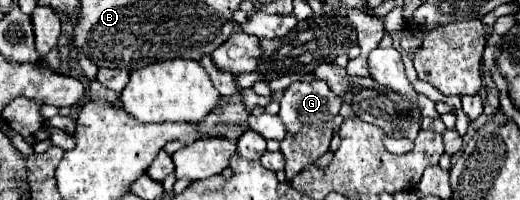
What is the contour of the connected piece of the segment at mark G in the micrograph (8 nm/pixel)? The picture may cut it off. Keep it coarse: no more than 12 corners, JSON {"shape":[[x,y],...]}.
{"shape":[[324,80],[280,100],[290,182],[330,148],[342,100]]}

